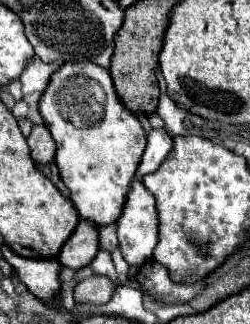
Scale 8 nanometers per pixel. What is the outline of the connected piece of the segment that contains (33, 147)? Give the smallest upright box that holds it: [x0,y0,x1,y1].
[28,125,56,165]

